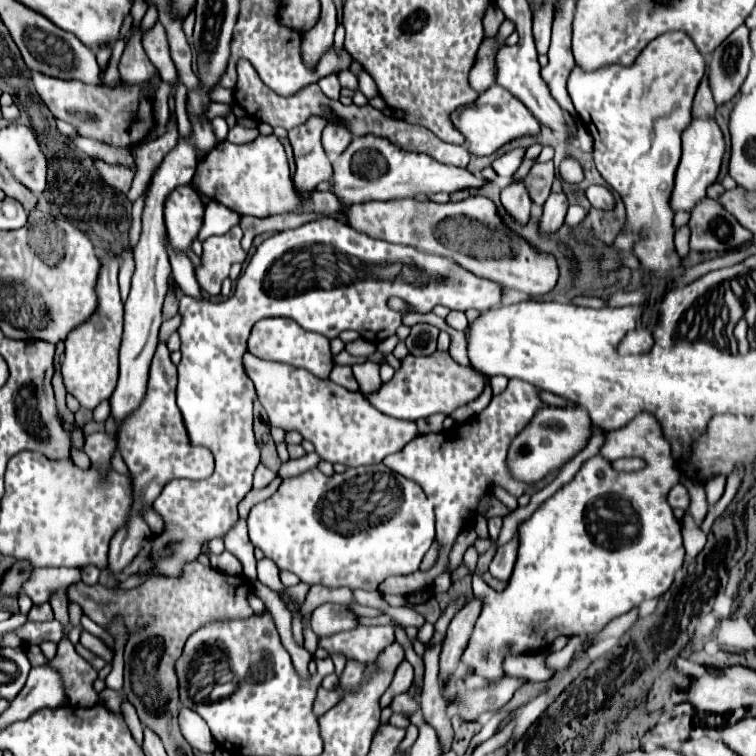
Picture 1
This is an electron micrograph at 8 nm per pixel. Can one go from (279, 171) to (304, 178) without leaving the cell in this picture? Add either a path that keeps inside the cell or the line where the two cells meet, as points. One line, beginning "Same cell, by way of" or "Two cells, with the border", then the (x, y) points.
Two cells, with the border (292, 179), (292, 181), (294, 181), (294, 189), (296, 190), (296, 193), (298, 194), (298, 197), (301, 199), (302, 202)

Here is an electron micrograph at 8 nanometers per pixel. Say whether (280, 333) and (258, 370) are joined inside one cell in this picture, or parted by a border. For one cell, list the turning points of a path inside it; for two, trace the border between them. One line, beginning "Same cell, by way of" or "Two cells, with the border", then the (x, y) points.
Two cells, with the border (248, 351), (253, 356), (262, 358), (264, 361), (287, 363), (297, 368), (304, 368), (317, 378), (329, 379)

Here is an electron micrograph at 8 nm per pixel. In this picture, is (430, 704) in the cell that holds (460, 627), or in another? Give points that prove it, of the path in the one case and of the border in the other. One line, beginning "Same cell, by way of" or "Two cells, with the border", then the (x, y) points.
Two cells, with the border (441, 684), (438, 679), (438, 673), (440, 672), (440, 655), (442, 641)

